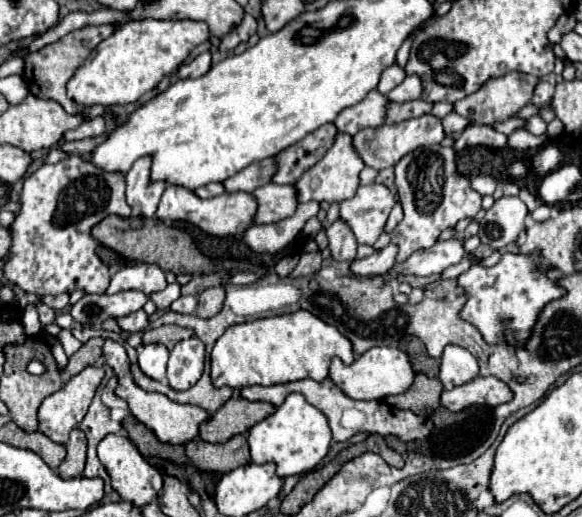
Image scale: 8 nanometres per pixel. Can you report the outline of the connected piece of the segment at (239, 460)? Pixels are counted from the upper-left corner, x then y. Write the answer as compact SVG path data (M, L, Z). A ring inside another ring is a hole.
M241 434L233 436L229 442L223 444L211 444L203 442L201 438L195 438L185 444L185 452L191 464L203 472L227 474L229 470L235 470L237 466L245 466L251 462L247 438Z

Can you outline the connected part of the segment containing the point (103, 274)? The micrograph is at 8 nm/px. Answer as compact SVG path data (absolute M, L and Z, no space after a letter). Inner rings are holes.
M69 156L57 164L45 164L35 170L23 184L21 194L21 212L17 214L11 226L11 258L5 264L5 278L11 284L21 286L25 292L33 292L37 296L45 294L61 294L73 290L85 290L87 294L103 294L109 286L111 274L109 268L95 254L95 240L91 236L91 228L99 224L105 216L131 216L129 204L125 202L125 176L109 174L105 170L97 170L91 162L85 162L81 156Z

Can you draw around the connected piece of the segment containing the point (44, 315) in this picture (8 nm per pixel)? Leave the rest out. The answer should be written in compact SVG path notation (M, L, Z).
M41 300L35 304L35 308L37 308L37 312L39 312L39 320L41 320L43 326L53 324L53 320L55 320L55 310L53 310L53 308L45 306Z

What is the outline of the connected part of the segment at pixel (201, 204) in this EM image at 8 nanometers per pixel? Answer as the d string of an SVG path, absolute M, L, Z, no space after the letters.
M167 186L167 190L161 196L157 216L159 220L185 220L195 226L199 226L203 232L211 236L221 236L221 238L233 238L239 234L239 230L247 230L253 224L253 214L257 214L257 202L253 202L253 194L245 192L233 192L233 194L221 194L209 200L203 200L195 196L195 192L183 188L183 186Z

